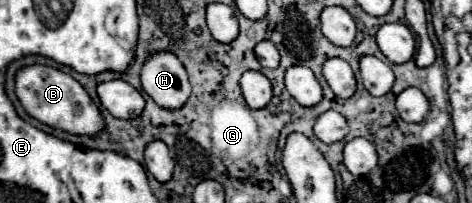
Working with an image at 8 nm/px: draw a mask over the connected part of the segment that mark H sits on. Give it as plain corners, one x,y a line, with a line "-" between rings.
152,52
140,70
144,92
162,108
180,108
190,98
190,82
172,52

